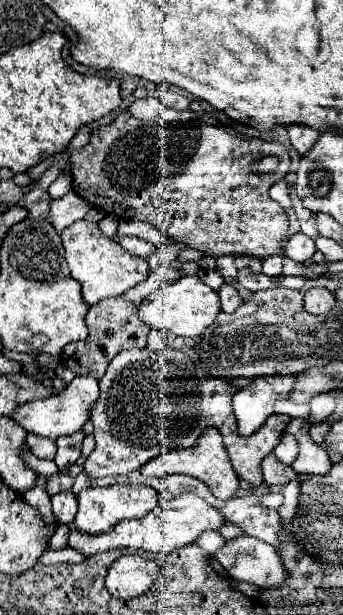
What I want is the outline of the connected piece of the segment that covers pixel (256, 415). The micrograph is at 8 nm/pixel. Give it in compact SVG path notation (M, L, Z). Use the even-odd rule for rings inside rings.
M256 376L252 384L240 388L232 396L232 408L238 422L238 434L250 436L266 418L274 414L274 402L278 398L288 398L294 388L294 376Z

